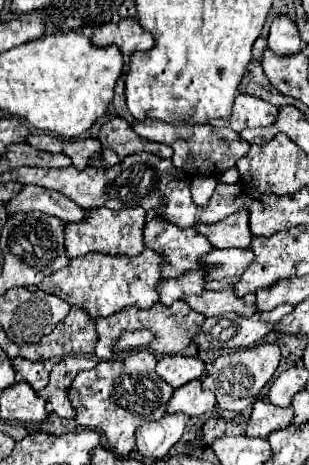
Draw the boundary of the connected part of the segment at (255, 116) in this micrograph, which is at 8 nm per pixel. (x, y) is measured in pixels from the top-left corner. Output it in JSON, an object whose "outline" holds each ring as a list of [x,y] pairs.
{"outline":[[[240,93],[234,101],[234,109],[232,109],[232,117],[228,121],[214,121],[214,127],[228,127],[236,133],[240,133],[242,129],[248,127],[260,127],[262,123],[272,123],[278,115],[278,109],[258,97],[252,95],[244,95]]]}

